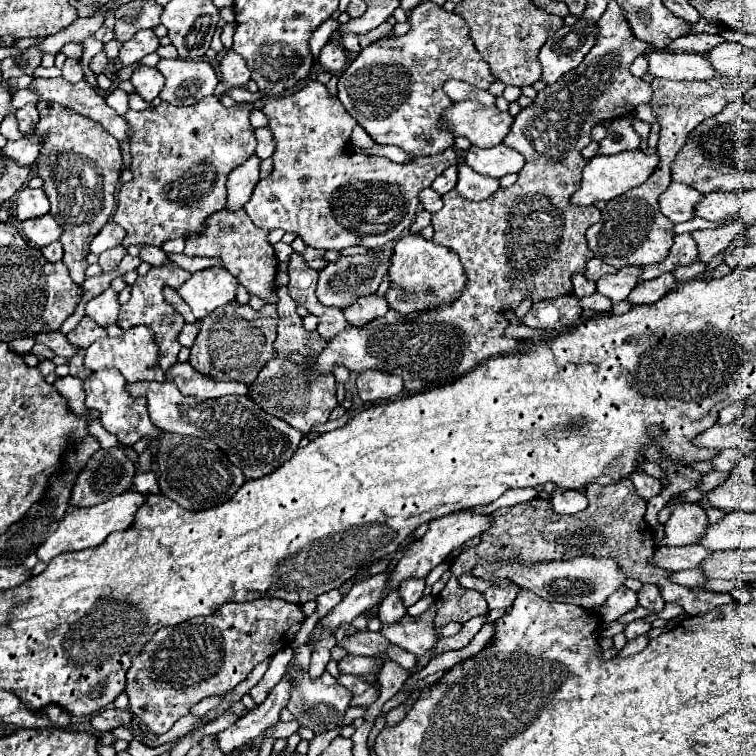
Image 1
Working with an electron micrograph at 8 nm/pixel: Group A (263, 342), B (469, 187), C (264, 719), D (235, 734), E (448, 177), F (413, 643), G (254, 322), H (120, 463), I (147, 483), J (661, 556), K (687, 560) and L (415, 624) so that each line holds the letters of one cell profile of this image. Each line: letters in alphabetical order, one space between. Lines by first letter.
A G
B
C D
E
F L
H
I
J K

